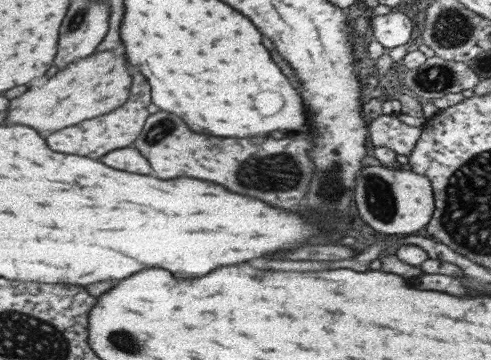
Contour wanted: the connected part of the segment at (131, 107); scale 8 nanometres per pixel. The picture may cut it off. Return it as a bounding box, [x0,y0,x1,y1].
[45,72,152,158]

